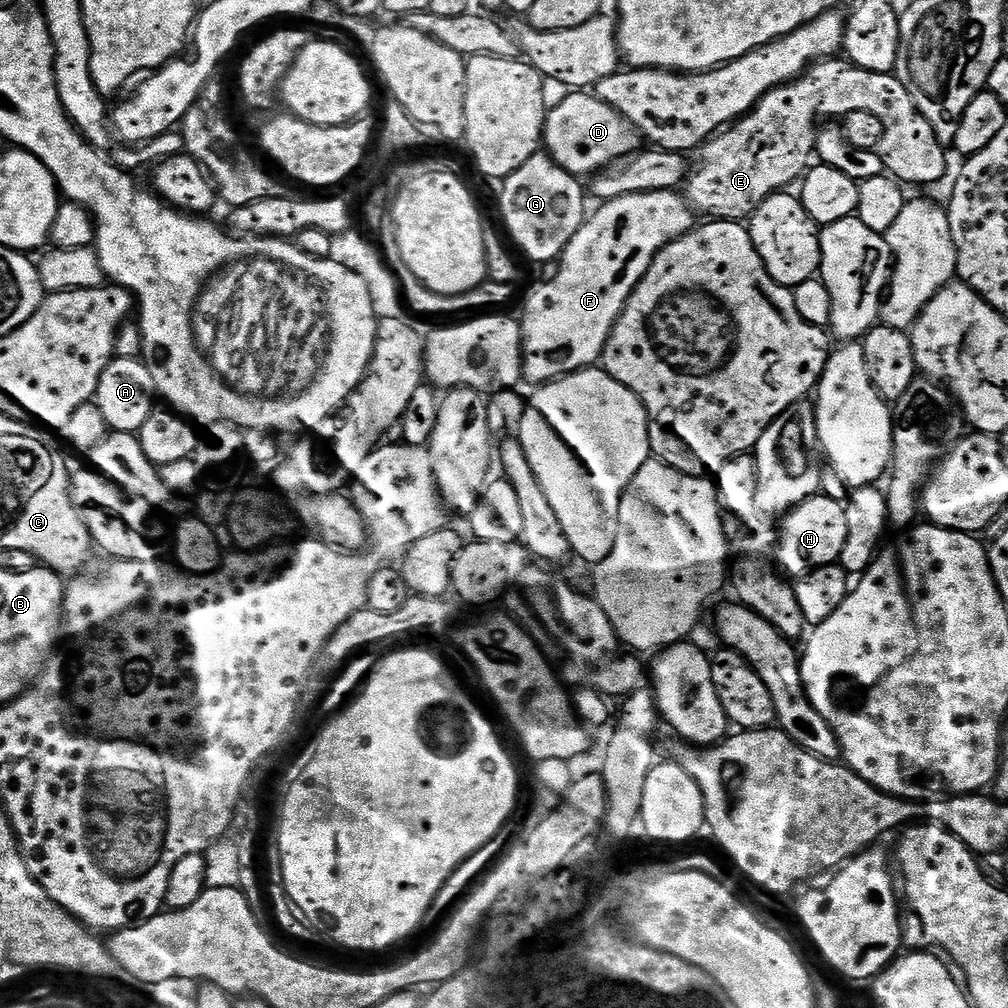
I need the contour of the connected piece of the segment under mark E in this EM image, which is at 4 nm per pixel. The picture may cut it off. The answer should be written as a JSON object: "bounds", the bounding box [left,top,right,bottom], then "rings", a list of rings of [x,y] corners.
{"bounds":[682,59,947,221],"rings":[[[830,59],[813,64],[789,84],[770,90],[735,124],[700,145],[682,188],[697,213],[705,212],[705,217],[718,220],[747,221],[766,198],[785,191],[787,184],[795,185],[803,177],[808,159],[813,159],[816,151],[820,116],[842,118],[854,110],[866,110],[882,122],[884,133],[878,151],[885,173],[893,180],[904,186],[936,184],[947,174],[946,145],[938,142],[934,126],[926,122],[898,77],[855,66],[843,68],[836,63]]]}

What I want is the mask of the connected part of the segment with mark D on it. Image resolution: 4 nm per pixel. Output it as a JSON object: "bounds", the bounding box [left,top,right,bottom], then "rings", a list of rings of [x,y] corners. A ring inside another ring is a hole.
{"bounds":[542,90,638,178],"rings":[[[588,90],[569,91],[566,102],[554,106],[544,118],[542,144],[547,155],[551,156],[554,162],[558,162],[558,166],[562,166],[569,174],[577,178],[591,177],[610,162],[637,151],[636,140],[638,141],[638,133],[632,123],[622,114],[618,114],[618,110],[614,110],[614,106],[606,106],[606,102],[602,102]]]}

